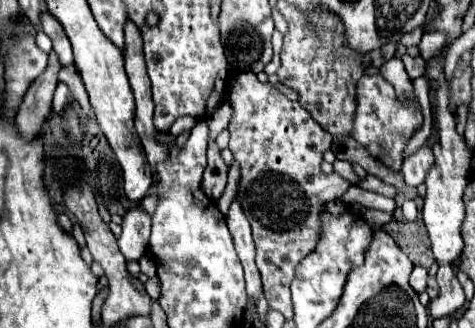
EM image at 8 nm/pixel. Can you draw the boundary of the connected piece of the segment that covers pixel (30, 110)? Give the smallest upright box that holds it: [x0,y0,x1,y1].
[16,50,62,140]

